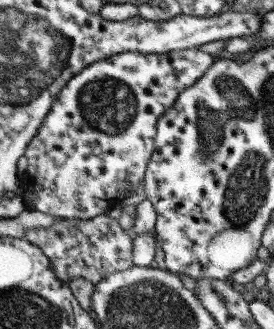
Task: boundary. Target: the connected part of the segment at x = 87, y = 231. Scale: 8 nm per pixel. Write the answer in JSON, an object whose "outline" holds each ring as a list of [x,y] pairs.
{"outline":[[[107,214],[89,220],[57,217],[57,224],[53,224],[51,228],[29,230],[26,238],[42,247],[54,263],[57,277],[67,283],[73,281],[73,277],[83,277],[99,284],[113,272],[123,272],[134,265],[132,235],[123,229],[118,219]]]}

